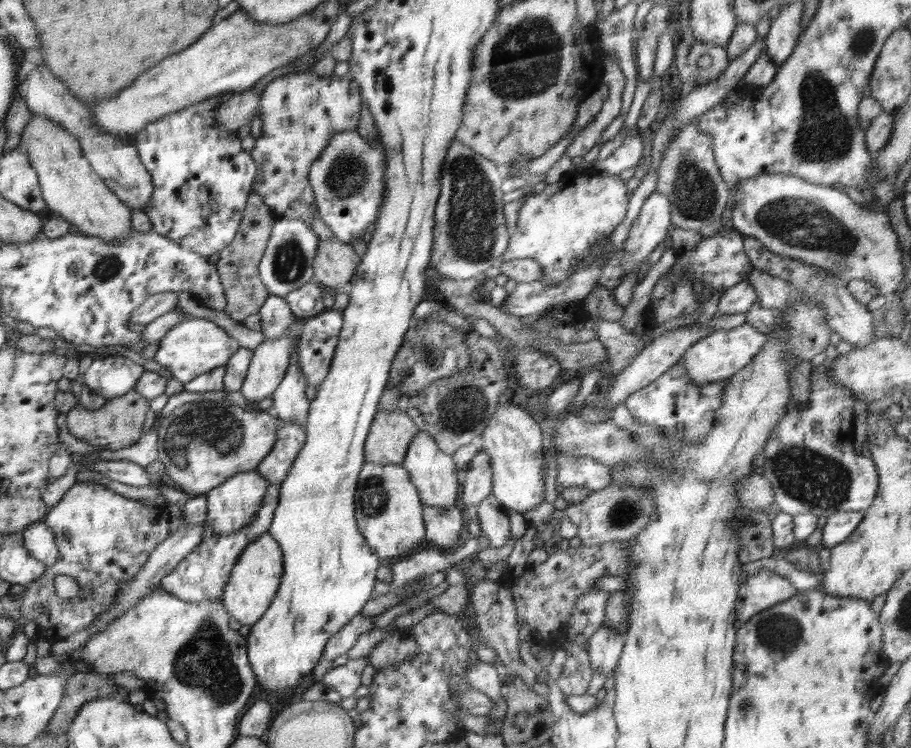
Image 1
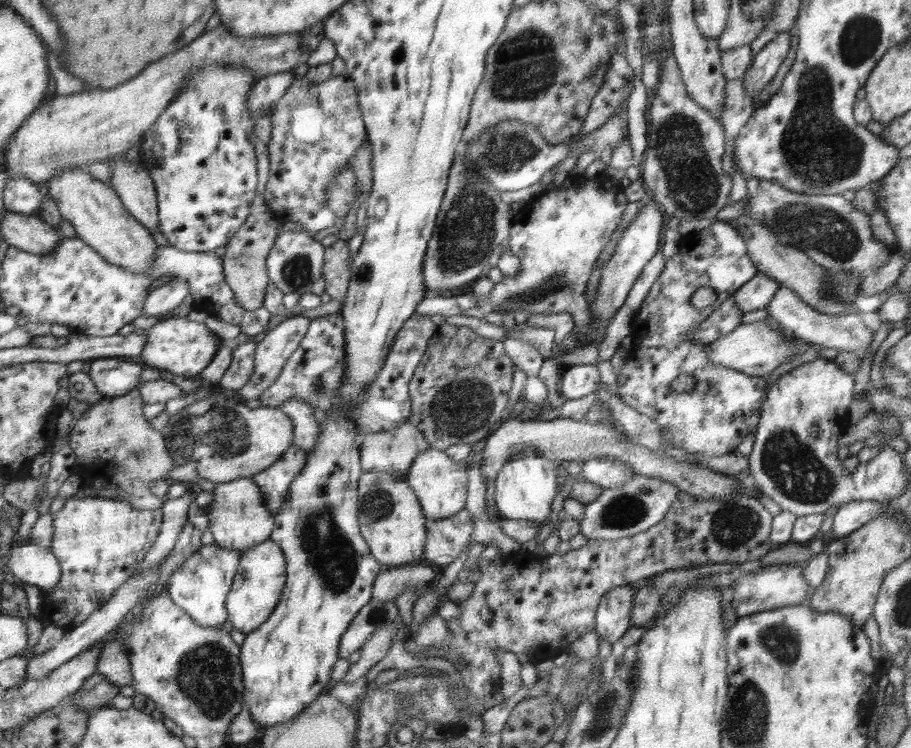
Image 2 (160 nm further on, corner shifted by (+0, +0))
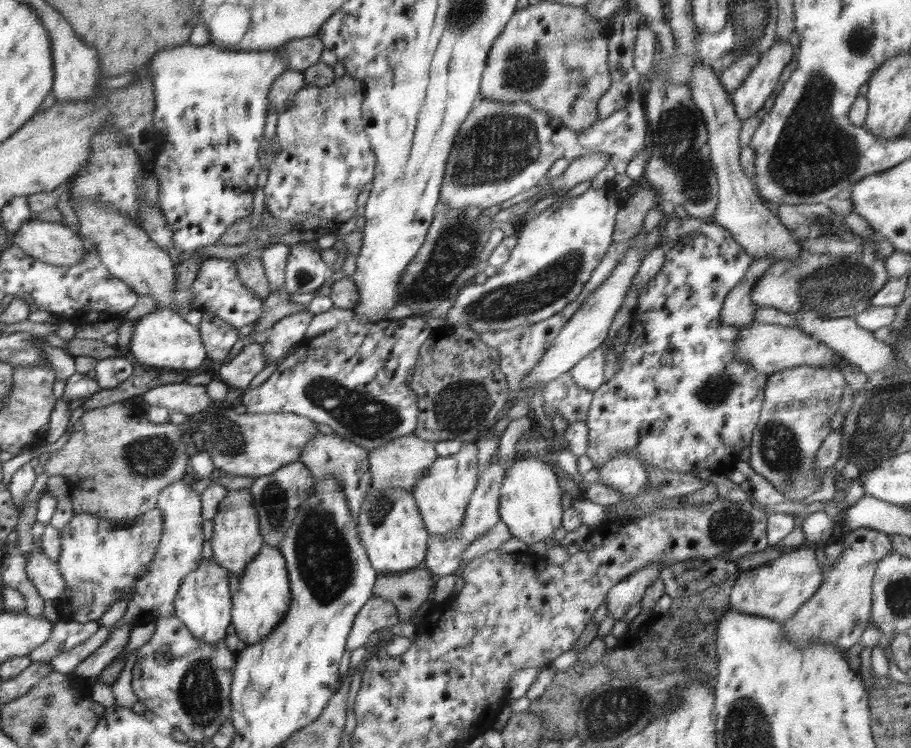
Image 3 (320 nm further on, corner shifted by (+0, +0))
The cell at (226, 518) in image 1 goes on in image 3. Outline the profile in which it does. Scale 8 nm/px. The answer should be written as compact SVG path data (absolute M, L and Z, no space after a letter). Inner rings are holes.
M250 489L229 490L218 507L213 523L214 534L210 541L214 552L214 561L219 562L224 569L228 569L232 578L244 577L244 571L261 552L260 548L263 548L265 542Z

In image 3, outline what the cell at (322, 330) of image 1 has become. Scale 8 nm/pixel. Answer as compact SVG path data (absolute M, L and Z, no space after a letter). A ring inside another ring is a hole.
M408 316L394 320L384 318L376 323L362 323L353 319L340 323L315 337L304 337L294 354L286 357L265 382L243 391L240 404L246 406L246 413L293 412L307 416L316 423L330 426L344 440L369 451L374 450L391 440L413 434L419 410L417 394L409 387L409 379L413 375L421 346L434 331L423 317ZM392 358L398 361L398 367L390 382L380 385L375 379L376 372Z

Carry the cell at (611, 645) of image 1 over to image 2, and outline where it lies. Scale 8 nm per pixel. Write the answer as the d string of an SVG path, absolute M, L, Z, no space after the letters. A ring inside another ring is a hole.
M629 585L618 586L601 599L595 615L595 630L600 641L608 641L612 646L630 628L635 593Z

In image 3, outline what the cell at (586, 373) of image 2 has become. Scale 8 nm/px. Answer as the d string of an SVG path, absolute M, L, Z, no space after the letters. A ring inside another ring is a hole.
M602 343L592 350L583 360L578 361L570 370L574 382L580 387L594 392L604 381L604 361L608 345Z

